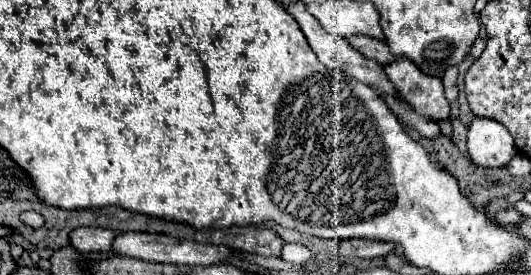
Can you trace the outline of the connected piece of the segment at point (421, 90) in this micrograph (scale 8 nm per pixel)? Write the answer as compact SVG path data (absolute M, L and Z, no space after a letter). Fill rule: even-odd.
M396 58L384 66L388 80L392 82L396 94L408 102L418 114L438 120L450 118L450 106L444 98L442 80L436 76L426 76L406 58Z

